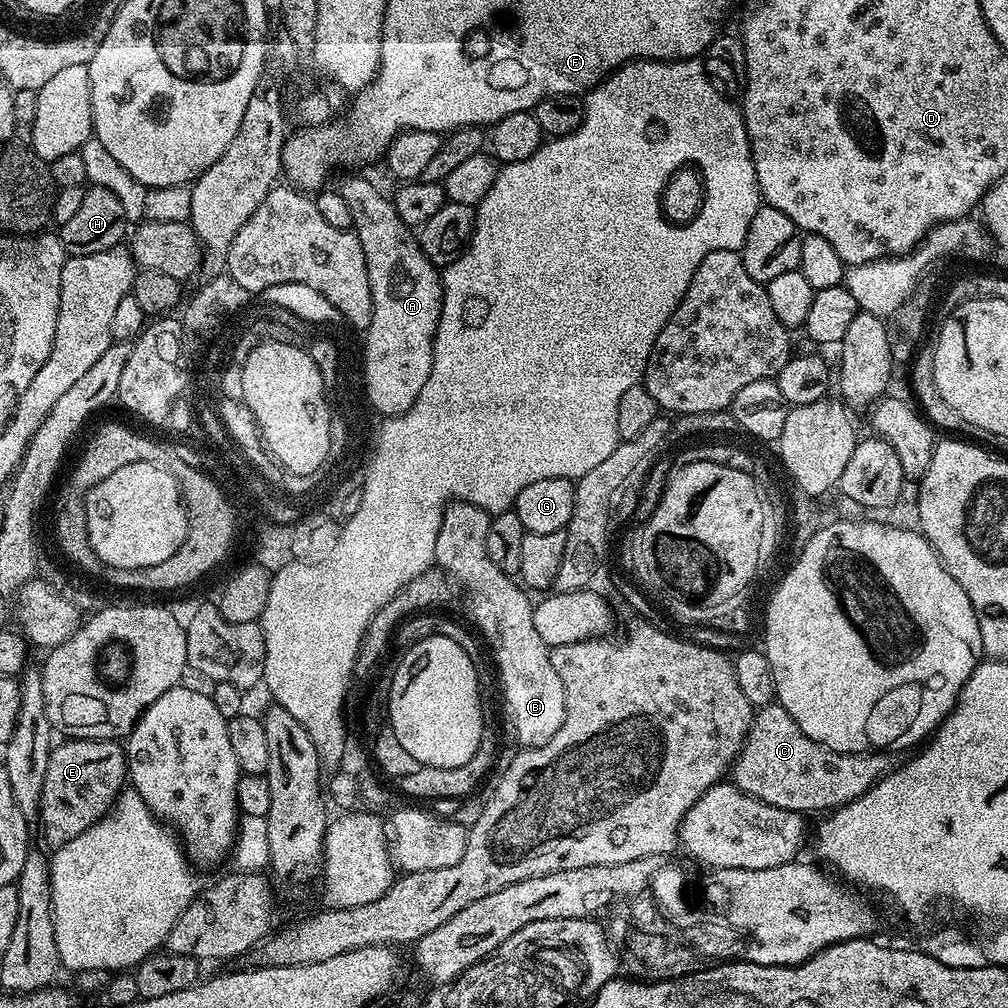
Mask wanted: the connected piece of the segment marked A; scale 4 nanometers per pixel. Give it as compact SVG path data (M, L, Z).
M344 176L334 184L334 190L342 194L346 206L350 206L351 231L355 232L358 242L362 242L362 254L366 254L366 274L370 278L370 294L374 302L370 326L362 336L368 342L368 393L384 412L400 416L400 408L406 406L411 395L418 391L418 382L425 383L426 378L430 378L434 338L444 301L444 281L436 265L421 250L417 233L404 225L391 199L387 195L384 197L366 177Z

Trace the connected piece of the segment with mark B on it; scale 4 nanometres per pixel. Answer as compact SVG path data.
M453 500L444 509L436 539L435 563L455 583L457 580L472 599L468 612L476 623L475 631L484 635L483 643L492 647L500 684L504 687L504 708L521 745L541 748L558 734L564 721L564 687L558 674L554 674L549 645L544 644L542 634L534 630L534 604L528 601L529 593L513 577L498 570L498 566L490 562L490 554L486 554L486 530L490 530L491 521L492 516L486 510L465 500Z

